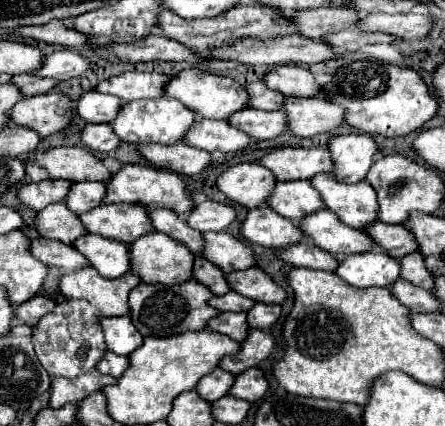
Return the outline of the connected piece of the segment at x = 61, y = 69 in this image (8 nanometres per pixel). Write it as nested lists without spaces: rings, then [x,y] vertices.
[[[61,49],[45,55],[43,67],[35,71],[37,77],[53,77],[59,81],[81,77],[91,67],[91,61],[73,49]]]

